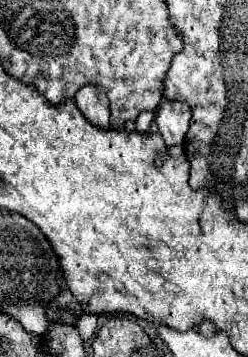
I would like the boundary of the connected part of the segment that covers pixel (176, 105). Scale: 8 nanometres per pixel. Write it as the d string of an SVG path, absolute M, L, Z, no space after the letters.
M165 101L157 111L157 125L159 133L167 147L179 145L185 139L185 133L189 131L191 121L191 109L189 103L183 101Z

